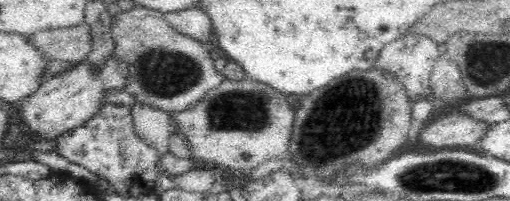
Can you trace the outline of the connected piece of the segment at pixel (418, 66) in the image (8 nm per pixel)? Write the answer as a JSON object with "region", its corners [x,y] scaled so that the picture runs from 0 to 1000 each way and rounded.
{"region":[[[802,159],[790,189],[780,189],[751,229],[751,249],[747,249],[747,269],[743,269],[739,308],[735,308],[735,343],[771,373],[794,433],[794,453],[798,453],[802,493],[806,493],[806,517],[820,493],[837,493],[855,512],[847,478],[843,383],[853,308],[865,274],[859,254],[859,224],[849,194],[833,174]]]}

